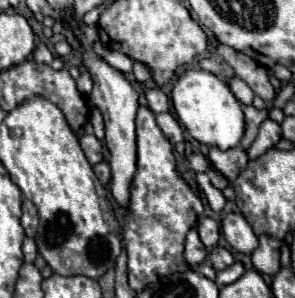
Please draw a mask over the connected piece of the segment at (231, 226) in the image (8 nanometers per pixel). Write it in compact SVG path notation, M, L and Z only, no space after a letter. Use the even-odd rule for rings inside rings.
M230 212L222 218L222 232L228 244L242 254L252 254L252 250L258 246L258 238L252 232L250 224L244 220L242 214Z

